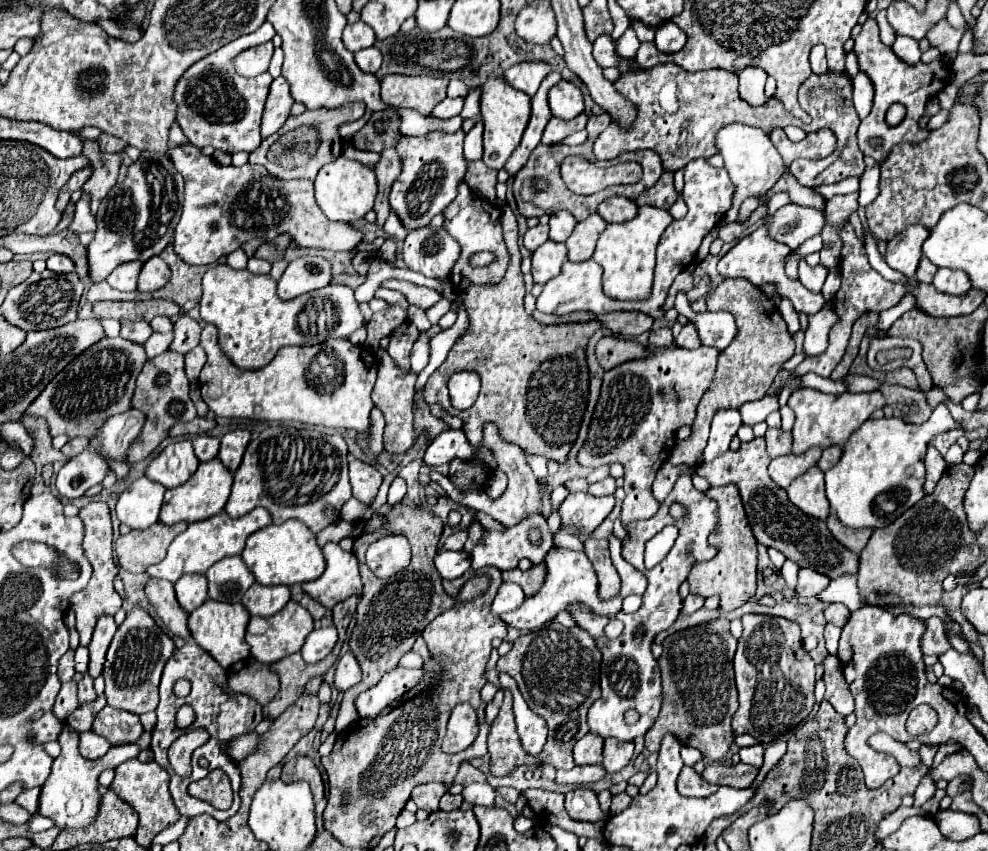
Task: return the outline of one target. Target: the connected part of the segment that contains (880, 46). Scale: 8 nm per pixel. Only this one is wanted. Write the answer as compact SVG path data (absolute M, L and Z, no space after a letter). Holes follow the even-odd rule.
M868 18L864 22L862 32L854 40L854 52L858 54L860 70L870 76L870 80L874 84L874 90L876 90L872 112L866 116L866 120L860 122L860 128L858 128L858 146L860 146L862 154L864 156L872 156L876 162L882 162L882 160L886 160L886 156L890 154L894 144L900 144L900 142L914 144L914 138L916 138L916 144L926 140L926 136L930 136L930 130L928 128L920 128L920 118L926 112L928 100L934 98L938 92L942 92L948 86L948 82L950 82L950 64L944 62L944 56L940 54L930 64L924 64L924 62L906 64L904 60L898 60L894 50L880 40L878 24L876 24L874 18ZM894 102L900 102L900 104L908 106L908 114L902 120L900 128L892 128L884 120L888 106L894 104ZM876 136L882 138L882 150L874 150L868 144L868 138L876 138Z

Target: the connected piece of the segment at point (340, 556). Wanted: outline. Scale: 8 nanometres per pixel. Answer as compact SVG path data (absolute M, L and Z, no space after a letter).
M326 544L322 552L326 558L324 574L302 584L302 588L324 608L334 608L338 602L362 592L358 560L352 552L342 550L338 544Z

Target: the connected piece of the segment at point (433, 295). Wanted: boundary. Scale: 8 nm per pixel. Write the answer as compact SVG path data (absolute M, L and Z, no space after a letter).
M388 280L388 282L384 282L382 286L402 292L402 294L408 298L408 302L410 302L410 304L416 304L416 306L418 306L418 308L422 308L422 310L426 310L426 308L434 306L434 304L440 300L440 292L436 292L436 290L432 290L432 288L426 288L426 286L412 284L412 282Z

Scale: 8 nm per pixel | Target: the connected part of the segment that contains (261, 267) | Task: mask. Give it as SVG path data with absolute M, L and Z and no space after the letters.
M250 258L248 260L248 270L252 274L268 274L270 272L270 262L262 258Z

